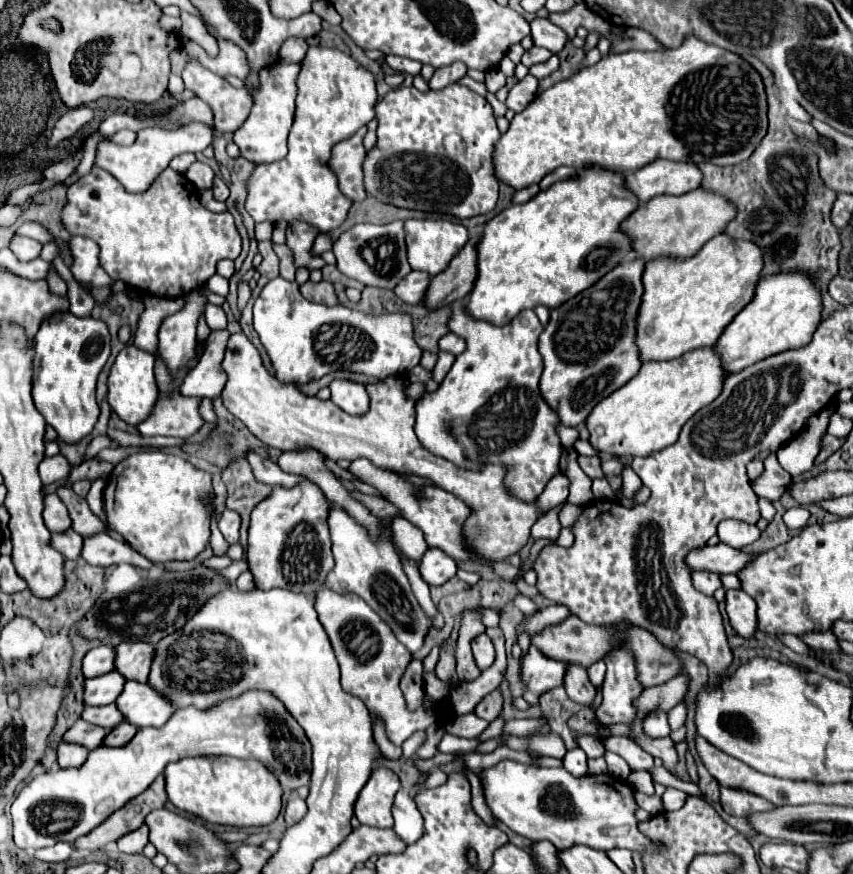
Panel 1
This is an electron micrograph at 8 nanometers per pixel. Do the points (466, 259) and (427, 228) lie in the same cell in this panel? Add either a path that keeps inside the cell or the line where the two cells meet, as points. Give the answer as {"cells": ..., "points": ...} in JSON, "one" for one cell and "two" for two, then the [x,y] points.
{"cells":"two","points":[[433,276],[439,275],[442,271],[446,270],[450,261],[468,243],[470,235]]}

